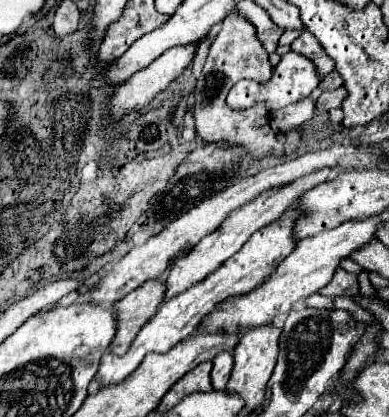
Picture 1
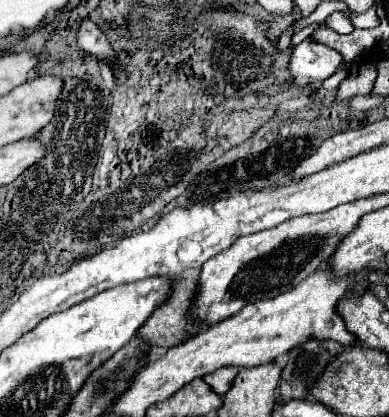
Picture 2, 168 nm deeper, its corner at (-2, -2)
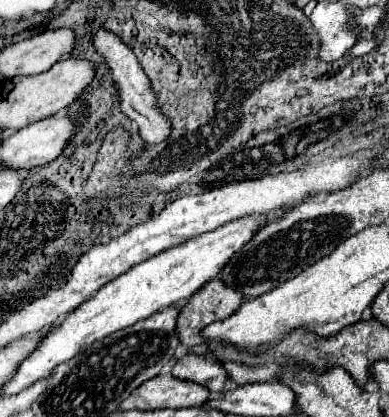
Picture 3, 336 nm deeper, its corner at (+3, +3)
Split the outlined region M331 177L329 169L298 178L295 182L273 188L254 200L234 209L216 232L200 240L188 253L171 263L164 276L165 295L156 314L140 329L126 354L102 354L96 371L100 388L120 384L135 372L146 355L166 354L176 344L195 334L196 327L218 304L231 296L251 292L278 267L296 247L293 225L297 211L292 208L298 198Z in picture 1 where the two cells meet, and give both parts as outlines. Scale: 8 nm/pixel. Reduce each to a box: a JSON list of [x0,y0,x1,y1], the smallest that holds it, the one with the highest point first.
[[163,169,331,301],[96,208,297,388]]

